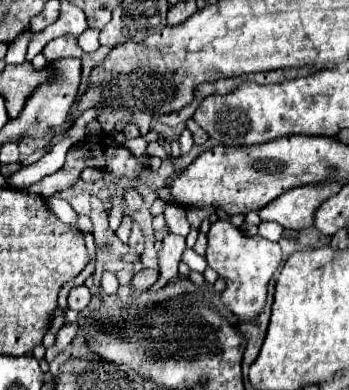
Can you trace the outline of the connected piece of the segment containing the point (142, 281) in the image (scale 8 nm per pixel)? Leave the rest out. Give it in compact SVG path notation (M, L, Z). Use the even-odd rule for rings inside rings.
M143 268L141 272L137 272L131 280L131 288L133 292L141 292L141 290L147 290L155 280L159 278L159 272L155 268Z

